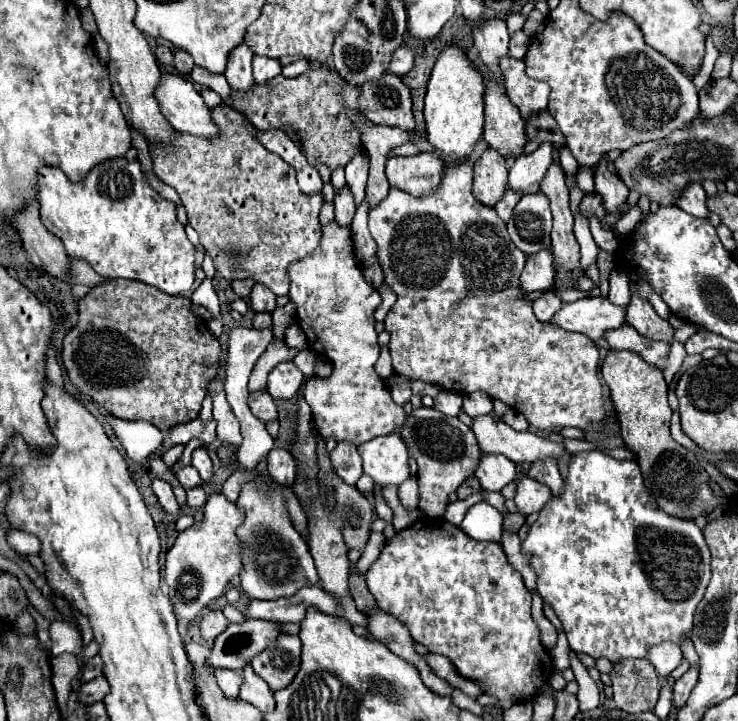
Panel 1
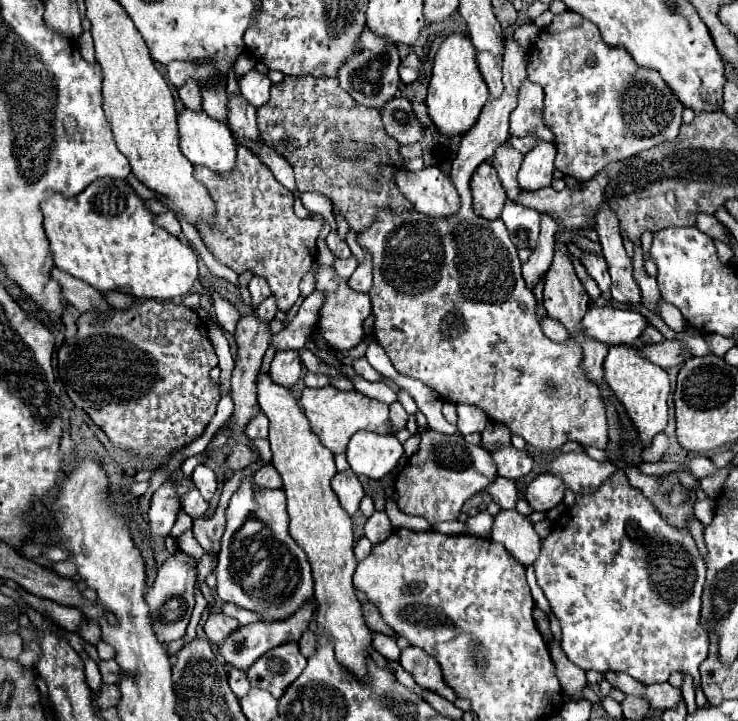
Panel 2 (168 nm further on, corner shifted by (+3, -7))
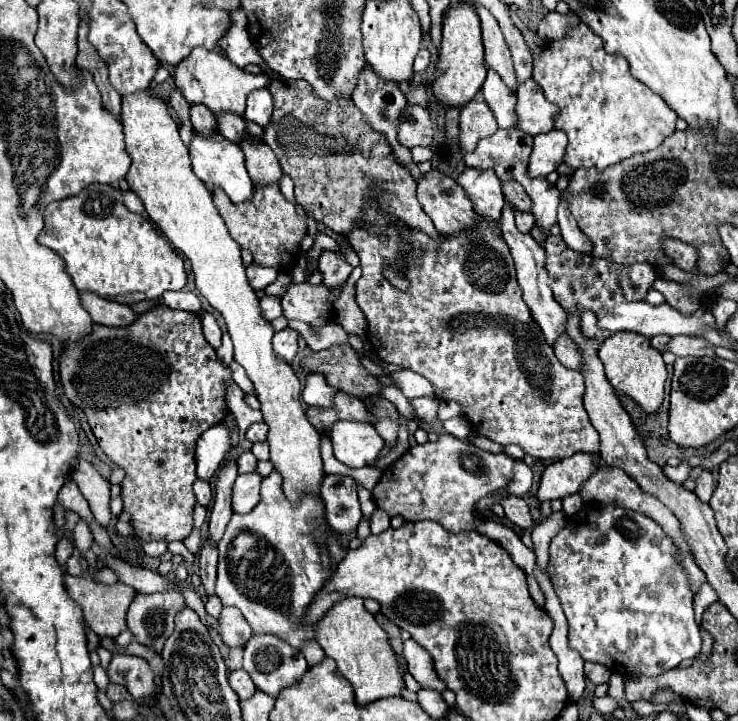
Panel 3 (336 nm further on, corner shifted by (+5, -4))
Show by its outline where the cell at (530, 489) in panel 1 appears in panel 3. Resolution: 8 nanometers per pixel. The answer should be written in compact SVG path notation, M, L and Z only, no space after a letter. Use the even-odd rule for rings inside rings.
M575 453L569 459L559 459L555 463L545 465L541 483L537 489L537 499L543 503L543 501L563 499L567 495L577 493L581 483L595 469L597 469L597 463L589 453Z

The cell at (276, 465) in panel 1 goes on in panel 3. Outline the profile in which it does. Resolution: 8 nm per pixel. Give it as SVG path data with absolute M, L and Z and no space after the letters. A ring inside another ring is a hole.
M253 471L239 475L233 485L233 511L235 513L249 513L251 507L259 503L259 487L263 477Z

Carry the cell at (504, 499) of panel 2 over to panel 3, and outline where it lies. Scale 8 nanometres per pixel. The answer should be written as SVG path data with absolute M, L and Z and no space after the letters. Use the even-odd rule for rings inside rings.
M507 493L507 497L501 501L501 505L505 509L505 517L511 519L513 523L517 523L519 527L529 529L533 525L533 519L529 515L529 507L527 507L527 503L521 497Z

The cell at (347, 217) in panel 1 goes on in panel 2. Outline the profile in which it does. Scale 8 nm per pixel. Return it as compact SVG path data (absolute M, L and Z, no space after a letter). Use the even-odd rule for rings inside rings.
M331 232L331 234L327 236L327 248L331 250L331 254L333 254L335 258L349 258L349 256L351 256L349 246L337 236L337 232Z

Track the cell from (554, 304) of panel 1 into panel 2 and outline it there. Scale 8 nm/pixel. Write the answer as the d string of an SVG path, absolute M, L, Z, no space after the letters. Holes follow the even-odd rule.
M545 316L545 318L541 320L541 328L543 328L545 336L551 338L553 342L565 342L565 340L569 338L567 330L565 330L557 320L553 320L553 318L549 318L549 316Z

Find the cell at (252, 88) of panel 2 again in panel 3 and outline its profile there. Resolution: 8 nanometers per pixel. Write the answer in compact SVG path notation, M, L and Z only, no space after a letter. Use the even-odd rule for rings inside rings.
M267 87L249 93L247 109L245 109L245 117L249 121L265 127L267 123L271 123L271 111L273 111L273 97Z

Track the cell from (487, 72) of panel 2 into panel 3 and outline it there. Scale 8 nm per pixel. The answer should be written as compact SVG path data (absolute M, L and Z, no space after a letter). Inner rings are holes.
M487 69L487 79L483 83L481 95L487 101L487 105L491 107L491 111L493 111L493 115L495 115L501 129L515 127L515 103L517 103L517 97L515 97L515 93L511 89L503 87L501 77L493 69Z

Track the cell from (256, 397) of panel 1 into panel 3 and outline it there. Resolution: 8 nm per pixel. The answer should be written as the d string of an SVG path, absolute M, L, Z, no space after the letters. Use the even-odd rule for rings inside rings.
M253 423L253 425L249 425L245 437L249 441L253 441L253 443L255 441L265 441L265 437L267 437L267 425L265 423Z

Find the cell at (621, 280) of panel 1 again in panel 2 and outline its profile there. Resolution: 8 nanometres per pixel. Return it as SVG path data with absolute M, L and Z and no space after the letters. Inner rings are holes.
M583 250L581 262L583 262L583 266L587 268L587 274L597 282L597 286L601 288L601 292L603 292L603 294L609 294L611 278L609 278L609 272L607 272L605 258L603 258L603 256L599 256L599 254L595 254L595 252Z

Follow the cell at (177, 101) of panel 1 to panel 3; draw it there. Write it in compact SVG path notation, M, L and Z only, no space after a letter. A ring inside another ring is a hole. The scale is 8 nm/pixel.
M193 131L191 143L189 143L189 157L191 157L193 173L209 187L211 185L221 187L231 197L231 201L237 201L237 203L243 203L251 197L253 181L245 169L245 155L237 143L227 141L227 137L223 137L221 133L203 135L199 131Z

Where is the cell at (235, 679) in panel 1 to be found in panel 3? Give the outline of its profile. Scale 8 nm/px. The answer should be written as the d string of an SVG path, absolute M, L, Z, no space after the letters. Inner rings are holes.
M237 669L237 671L229 673L229 685L239 695L239 699L247 699L247 697L251 697L255 693L255 685L253 685L251 677L243 669Z

